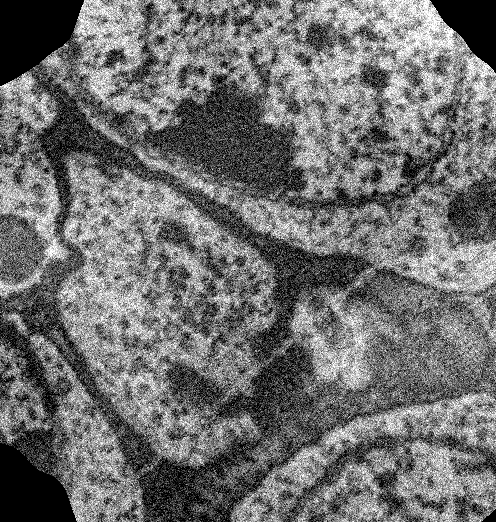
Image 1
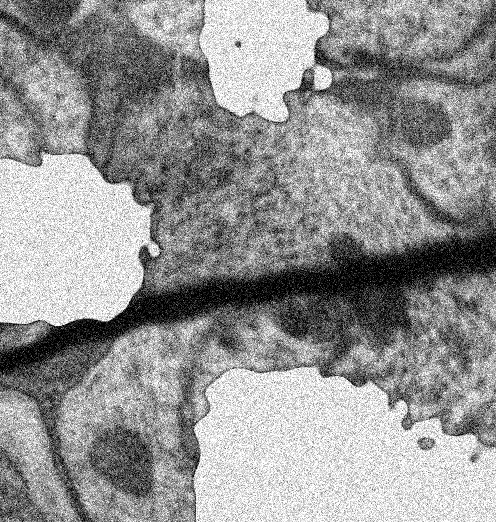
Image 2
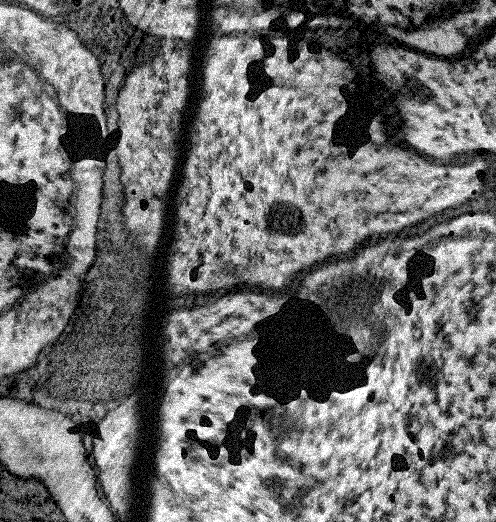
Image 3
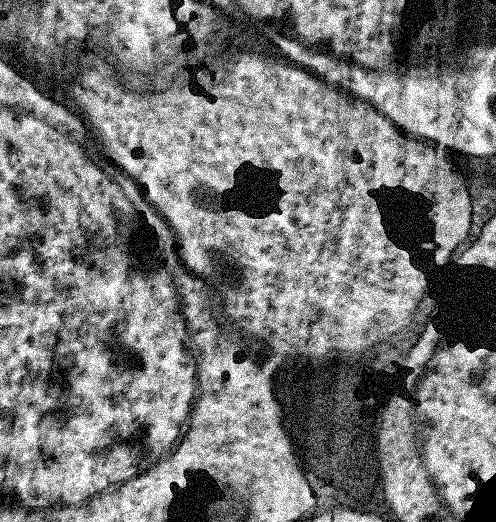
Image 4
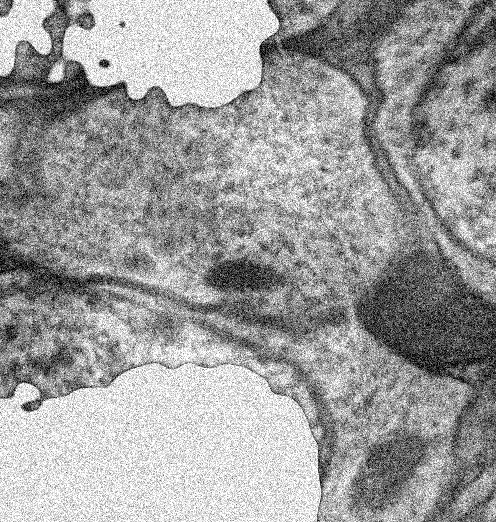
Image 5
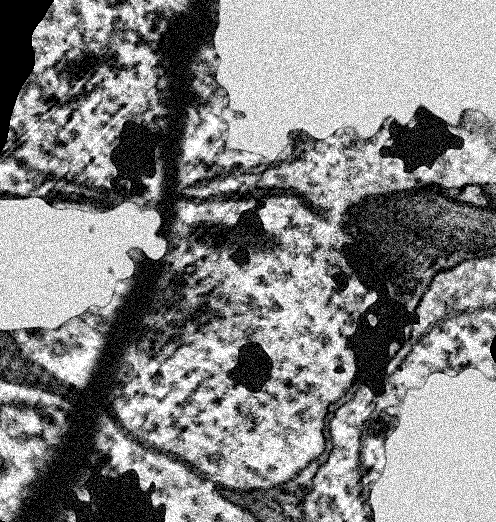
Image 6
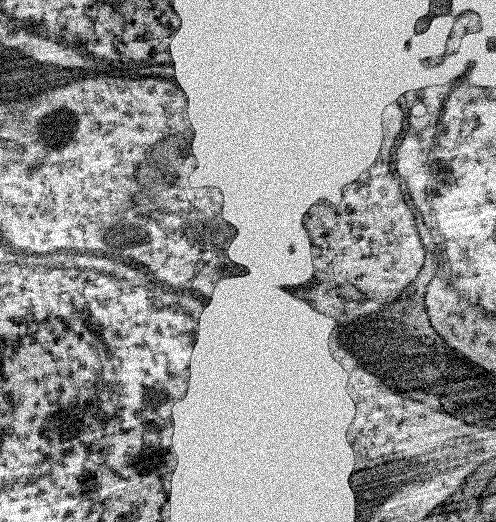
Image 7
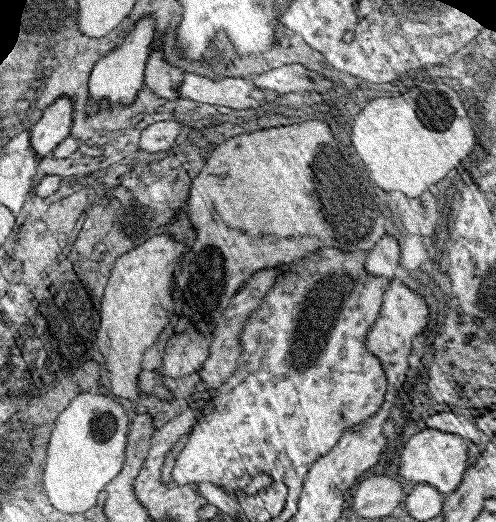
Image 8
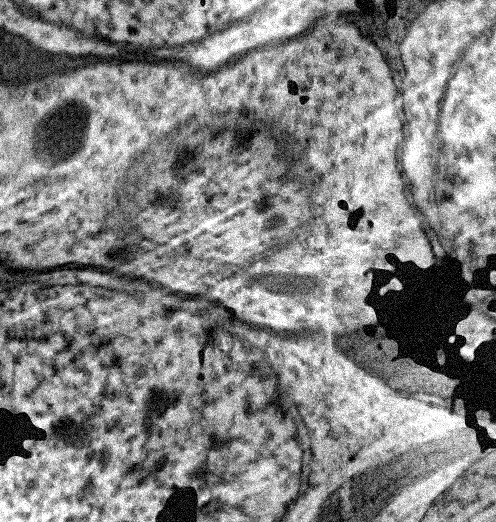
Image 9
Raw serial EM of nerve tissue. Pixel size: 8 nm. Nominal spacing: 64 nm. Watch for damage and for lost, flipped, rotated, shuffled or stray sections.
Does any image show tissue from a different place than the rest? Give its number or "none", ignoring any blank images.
8

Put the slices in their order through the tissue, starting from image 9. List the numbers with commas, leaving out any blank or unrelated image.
9, 7, 6, 5, 4, 3, 2, 1

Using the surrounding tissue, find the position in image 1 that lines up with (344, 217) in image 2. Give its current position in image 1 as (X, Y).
(150, 250)

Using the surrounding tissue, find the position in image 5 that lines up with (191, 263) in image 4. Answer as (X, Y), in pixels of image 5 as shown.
(206, 301)

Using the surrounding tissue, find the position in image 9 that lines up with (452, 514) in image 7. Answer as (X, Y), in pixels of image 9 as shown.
(451, 503)

